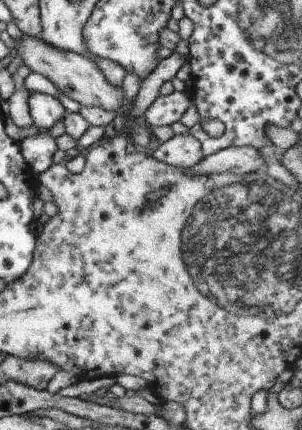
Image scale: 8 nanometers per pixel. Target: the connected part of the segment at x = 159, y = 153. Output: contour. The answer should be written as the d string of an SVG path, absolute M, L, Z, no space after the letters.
M190 134L175 135L163 142L153 152L153 159L158 162L187 170L195 167L203 158L202 145Z

